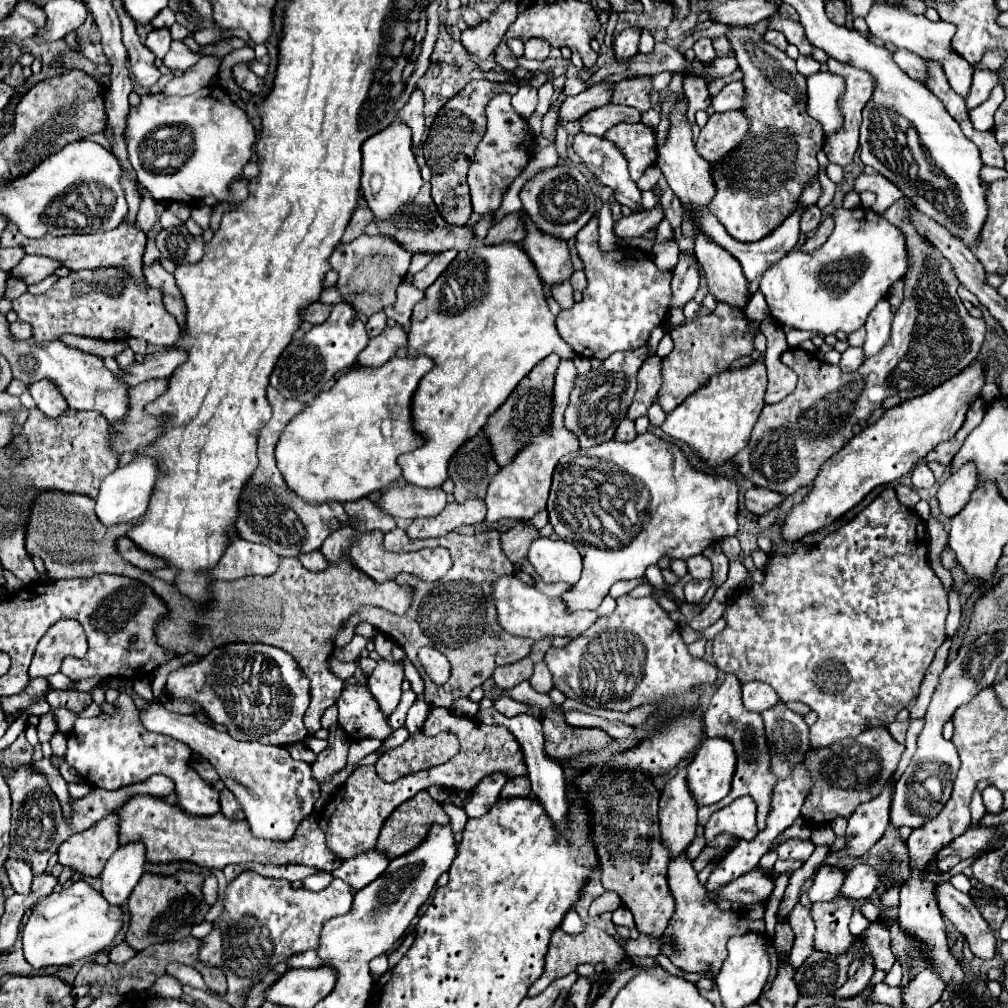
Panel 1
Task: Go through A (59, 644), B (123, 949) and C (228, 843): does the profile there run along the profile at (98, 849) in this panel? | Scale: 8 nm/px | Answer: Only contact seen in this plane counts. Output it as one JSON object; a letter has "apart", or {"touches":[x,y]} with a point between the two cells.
{"A":"apart","B":"apart","C":{"touches":[118,828]}}

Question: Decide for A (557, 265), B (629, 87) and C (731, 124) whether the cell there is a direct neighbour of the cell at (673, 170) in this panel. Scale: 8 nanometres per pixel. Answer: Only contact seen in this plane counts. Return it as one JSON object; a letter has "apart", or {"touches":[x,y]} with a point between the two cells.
{"A":"apart","B":{"touches":[651,83]},"C":{"touches":[701,155]}}

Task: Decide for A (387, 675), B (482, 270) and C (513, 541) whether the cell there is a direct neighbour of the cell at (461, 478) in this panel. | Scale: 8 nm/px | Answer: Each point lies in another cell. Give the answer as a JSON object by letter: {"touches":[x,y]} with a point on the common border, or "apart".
{"A":"apart","B":{"touches":[458,448]},"C":"apart"}

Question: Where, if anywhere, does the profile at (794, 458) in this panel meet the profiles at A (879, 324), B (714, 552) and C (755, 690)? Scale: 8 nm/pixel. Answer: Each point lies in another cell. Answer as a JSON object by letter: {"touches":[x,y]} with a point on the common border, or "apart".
{"A":{"touches":[887,341]},"B":"apart","C":"apart"}

